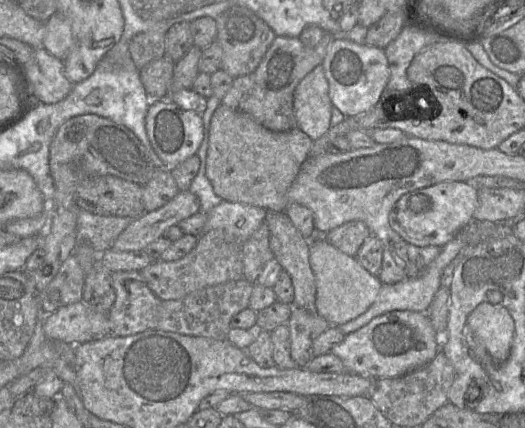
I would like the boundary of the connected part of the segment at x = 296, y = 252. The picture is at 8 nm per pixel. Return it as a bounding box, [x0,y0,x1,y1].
[265,211,316,313]

